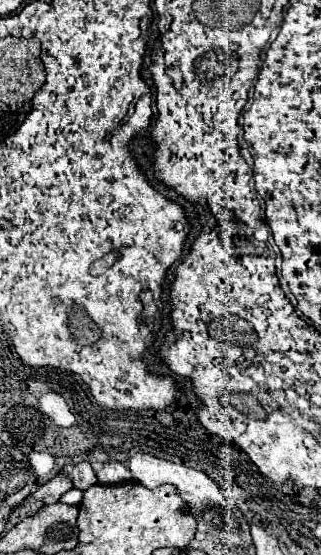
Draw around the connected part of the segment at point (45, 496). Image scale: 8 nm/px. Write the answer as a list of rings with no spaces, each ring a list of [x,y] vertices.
[[[60,473],[60,475],[52,477],[46,485],[42,485],[36,493],[32,493],[26,501],[38,499],[38,501],[42,501],[42,503],[54,503],[54,501],[58,501],[66,491],[70,491],[72,487],[74,487],[74,485],[72,485],[70,477],[66,477],[64,473]]]

